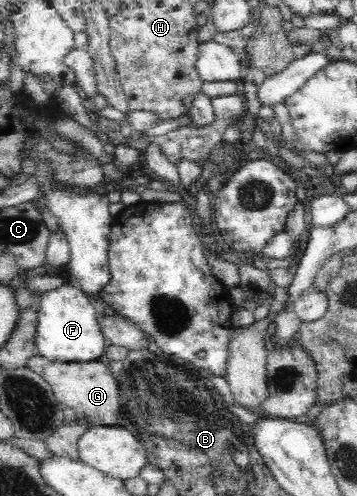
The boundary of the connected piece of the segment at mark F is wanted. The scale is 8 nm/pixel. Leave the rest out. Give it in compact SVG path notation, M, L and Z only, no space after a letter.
M73 281L43 292L39 296L37 324L33 344L37 354L46 360L66 364L98 361L104 358L106 346L98 319L96 308L82 292L82 288Z

